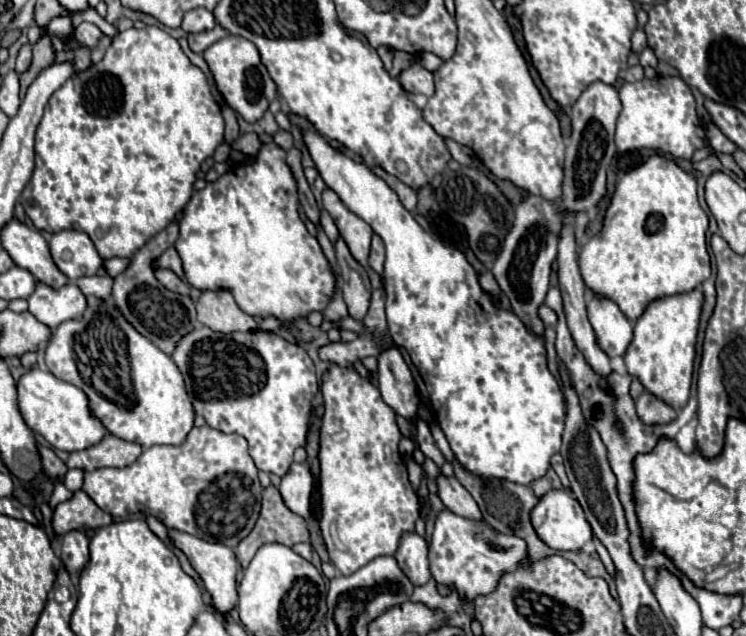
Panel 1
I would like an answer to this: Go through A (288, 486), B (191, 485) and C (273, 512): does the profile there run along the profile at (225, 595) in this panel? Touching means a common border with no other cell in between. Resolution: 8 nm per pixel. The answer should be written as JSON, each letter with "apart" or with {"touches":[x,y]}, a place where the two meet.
{"A":"apart","B":{"touches":[200,537]},"C":{"touches":[236,558]}}

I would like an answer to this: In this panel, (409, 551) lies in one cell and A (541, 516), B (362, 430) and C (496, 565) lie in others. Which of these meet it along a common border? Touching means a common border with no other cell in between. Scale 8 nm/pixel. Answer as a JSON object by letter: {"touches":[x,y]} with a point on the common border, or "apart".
{"A":"apart","B":{"touches":[400,538]},"C":{"touches":[428,561]}}

